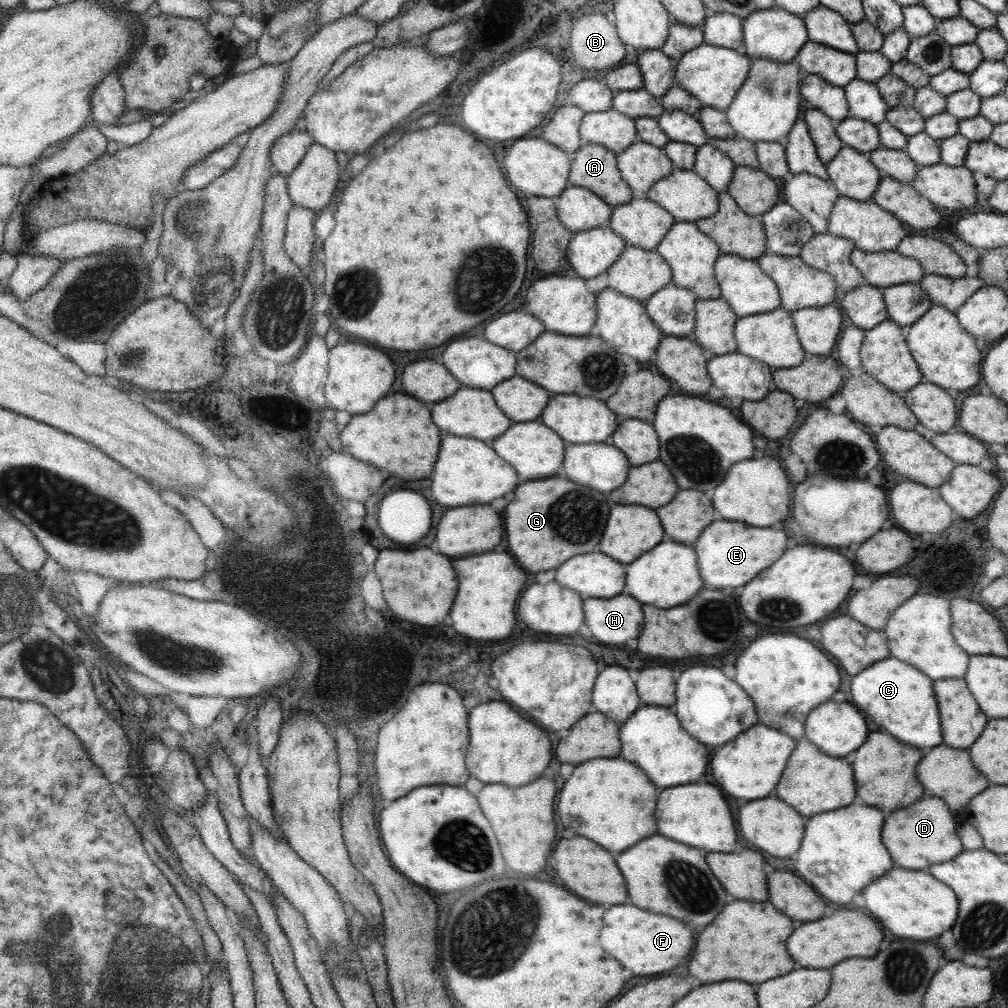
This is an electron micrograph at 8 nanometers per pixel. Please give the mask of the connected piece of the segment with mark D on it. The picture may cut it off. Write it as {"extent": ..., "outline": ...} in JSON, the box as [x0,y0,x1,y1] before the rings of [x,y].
{"extent":[881,798,961,870],"outline":[[[923,798],[913,802],[909,806],[909,812],[905,806],[885,818],[881,828],[881,842],[897,866],[907,870],[927,870],[929,864],[951,860],[961,852],[961,842],[955,830],[955,816],[947,810],[945,802],[941,798]]]}

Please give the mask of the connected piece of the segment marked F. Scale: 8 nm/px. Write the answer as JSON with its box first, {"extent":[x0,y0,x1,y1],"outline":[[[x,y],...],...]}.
{"extent":[599,904,693,976],"outline":[[[617,904],[603,912],[599,942],[603,950],[609,952],[623,968],[631,970],[635,976],[649,976],[675,968],[679,960],[689,954],[693,946],[693,936],[691,930],[675,918],[639,910],[631,904]]]}

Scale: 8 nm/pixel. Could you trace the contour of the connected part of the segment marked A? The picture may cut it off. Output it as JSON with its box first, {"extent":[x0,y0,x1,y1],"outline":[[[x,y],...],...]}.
{"extent":[568,143,631,208],"outline":[[[583,143],[572,154],[568,180],[596,194],[612,208],[629,202],[631,189],[616,166],[616,153],[601,145]]]}

